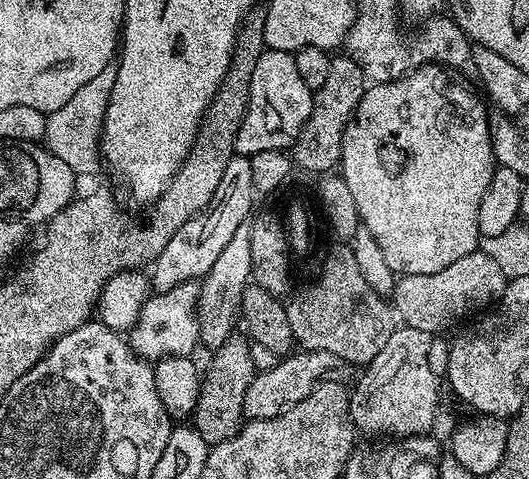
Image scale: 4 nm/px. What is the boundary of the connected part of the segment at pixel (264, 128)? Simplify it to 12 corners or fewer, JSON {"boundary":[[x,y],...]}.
{"boundary":[[265,49],[236,154],[287,151],[314,91],[295,53]]}

